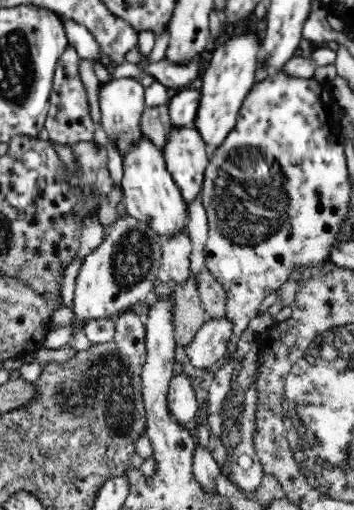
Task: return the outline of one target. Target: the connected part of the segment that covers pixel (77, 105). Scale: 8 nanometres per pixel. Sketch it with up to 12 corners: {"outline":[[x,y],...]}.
{"outline":[[67,45],[55,68],[44,123],[49,141],[93,140],[95,123]]}

